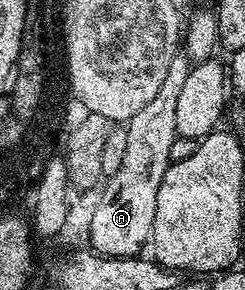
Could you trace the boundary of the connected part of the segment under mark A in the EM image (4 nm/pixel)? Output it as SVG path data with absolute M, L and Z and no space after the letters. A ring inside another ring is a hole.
M179 55L168 63L168 75L160 91L145 107L140 107L124 127L128 131L128 148L124 163L116 175L105 178L102 194L90 213L90 245L95 254L103 257L136 257L147 248L154 232L156 219L156 194L160 192L160 179L170 166L172 143L178 138L176 131L176 99L188 79L191 62Z

